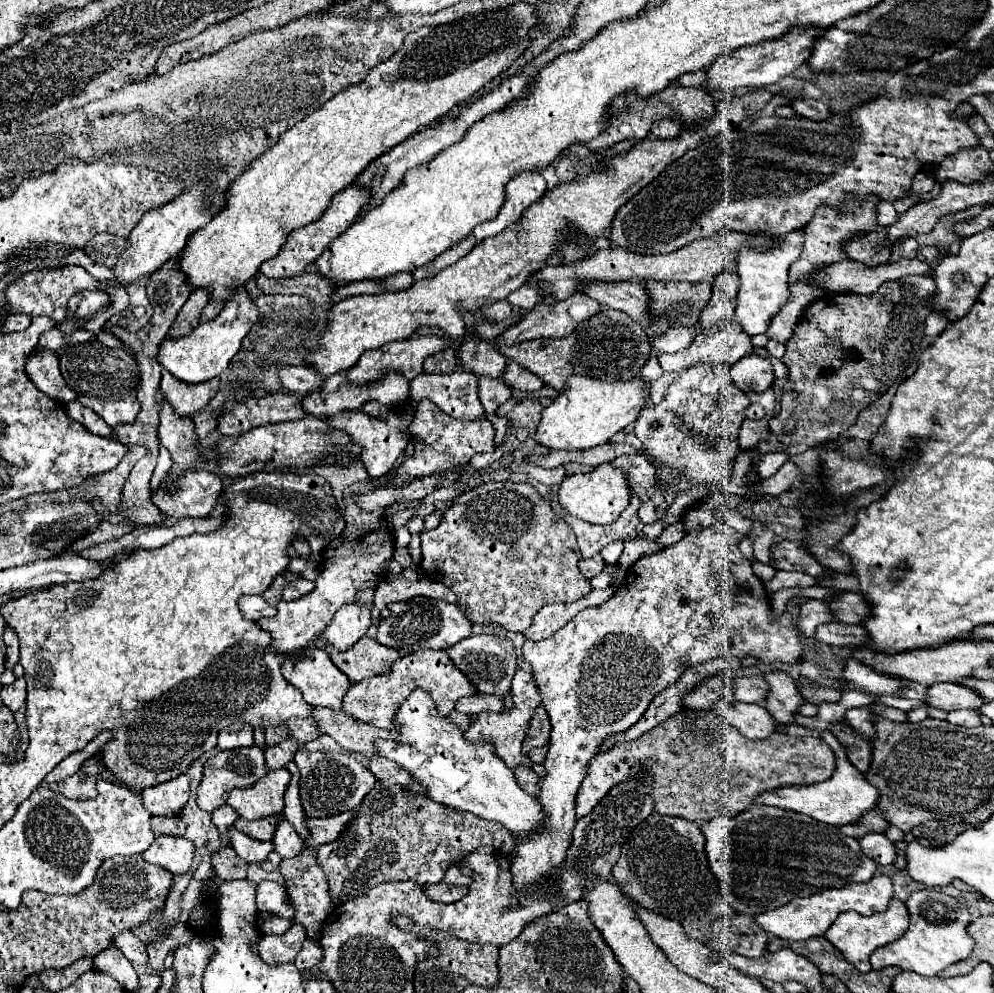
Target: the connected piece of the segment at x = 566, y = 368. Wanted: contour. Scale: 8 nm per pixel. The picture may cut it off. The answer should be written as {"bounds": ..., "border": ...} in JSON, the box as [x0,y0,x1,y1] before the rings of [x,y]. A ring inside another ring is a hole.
{"bounds":[500,310,650,390],"border":[[[602,310],[594,318],[582,322],[570,336],[566,338],[546,338],[546,340],[528,340],[514,346],[500,346],[500,352],[530,370],[542,382],[554,390],[562,390],[566,378],[572,374],[582,374],[600,380],[628,380],[638,376],[648,354],[650,354],[650,338],[642,330],[638,322],[634,322],[628,314],[618,310]]]}

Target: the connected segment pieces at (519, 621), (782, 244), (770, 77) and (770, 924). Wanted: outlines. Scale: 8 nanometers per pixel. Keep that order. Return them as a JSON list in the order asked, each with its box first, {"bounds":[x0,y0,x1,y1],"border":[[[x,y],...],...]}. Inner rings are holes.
[{"bounds":[420,480,590,632],"border":[[[508,480],[462,492],[442,514],[440,524],[430,530],[430,534],[422,534],[420,568],[424,570],[424,578],[444,582],[458,600],[470,608],[472,622],[496,622],[510,632],[522,632],[530,626],[532,616],[542,606],[574,602],[590,594],[590,580],[578,570],[580,558],[574,532],[552,512],[548,500],[544,500],[530,484],[514,484]]]},{"bounds":[736,230,804,337],"border":[[[796,230],[782,238],[776,238],[766,250],[756,250],[754,246],[742,246],[738,252],[738,274],[740,274],[740,292],[736,306],[738,324],[752,337],[764,334],[772,320],[772,316],[780,310],[780,306],[788,300],[788,268],[802,254],[804,232]]]},{"bounds":[702,28,822,94],"border":[[[802,28],[790,30],[790,34],[786,34],[784,38],[734,50],[734,52],[738,52],[738,56],[734,56],[734,54],[720,56],[706,68],[706,80],[704,80],[702,88],[710,94],[718,92],[718,90],[742,92],[744,88],[756,90],[756,88],[780,82],[784,76],[792,74],[798,66],[802,66],[808,60],[810,50],[812,50],[812,42],[814,42],[814,38],[818,38],[820,32],[822,30],[802,30]]]},{"bounds":[756,872,892,940],"border":[[[882,872],[864,884],[848,884],[844,888],[830,888],[830,890],[824,890],[820,894],[812,894],[808,898],[794,898],[786,906],[780,906],[776,910],[768,910],[768,912],[756,916],[756,922],[766,932],[770,932],[778,938],[806,940],[812,936],[822,936],[832,926],[832,922],[836,920],[836,916],[840,912],[854,910],[858,914],[870,916],[870,914],[878,914],[882,910],[886,910],[890,900],[892,900],[892,878]]]}]

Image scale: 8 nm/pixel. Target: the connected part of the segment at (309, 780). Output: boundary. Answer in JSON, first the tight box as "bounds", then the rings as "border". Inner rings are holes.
{"bounds":[294,750,376,818],"border":[[[298,750],[294,762],[300,768],[300,800],[306,818],[328,818],[346,810],[356,810],[376,782],[362,762],[358,762],[356,756],[350,756],[348,752],[336,754]]]}

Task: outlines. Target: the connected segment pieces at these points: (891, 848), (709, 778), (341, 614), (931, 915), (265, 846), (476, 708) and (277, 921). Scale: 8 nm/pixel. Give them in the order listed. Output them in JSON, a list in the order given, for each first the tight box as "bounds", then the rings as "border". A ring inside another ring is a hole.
[{"bounds":[860,834,898,866],"border":[[[866,834],[864,838],[860,838],[860,846],[882,866],[892,866],[898,858],[894,842],[890,842],[884,834]]]},{"bounds":[576,708,836,822],"border":[[[684,708],[676,716],[670,716],[650,732],[642,734],[640,738],[632,742],[622,742],[614,746],[612,750],[598,754],[594,762],[590,762],[590,770],[586,772],[586,778],[582,780],[582,786],[576,794],[576,818],[584,818],[592,808],[604,798],[604,794],[618,782],[640,776],[640,772],[650,772],[654,778],[654,808],[658,814],[666,816],[680,816],[692,822],[704,822],[712,820],[716,816],[728,814],[722,808],[722,796],[738,790],[738,812],[746,810],[752,800],[774,788],[792,786],[792,784],[816,784],[834,774],[836,760],[834,752],[822,738],[792,738],[780,732],[774,732],[770,738],[764,738],[762,742],[750,742],[750,738],[742,738],[738,734],[738,728],[724,722],[716,712],[712,710],[688,710]]]},{"bounds":[314,586,374,650],"border":[[[366,586],[366,590],[358,592],[356,602],[340,606],[334,614],[330,626],[320,634],[314,646],[324,648],[328,642],[334,644],[338,650],[348,650],[354,646],[370,628],[372,616],[370,608],[374,606],[374,588]]]},{"bounds":[870,888,974,976],"border":[[[926,888],[916,890],[906,900],[908,912],[910,912],[910,926],[898,940],[878,948],[870,962],[874,970],[886,968],[886,966],[898,966],[902,970],[912,970],[920,976],[936,976],[946,966],[966,960],[972,952],[974,940],[968,936],[968,924],[970,924],[970,910],[966,904],[956,902],[954,896],[948,896],[944,892]]]},{"bounds":[228,826,274,862],"border":[[[230,826],[228,834],[230,834],[230,846],[246,862],[262,862],[268,856],[268,852],[274,848],[272,842],[258,842],[256,838],[250,838],[250,836],[242,834],[234,826]]]},{"bounds":[456,694,504,714],"border":[[[474,694],[464,696],[456,702],[456,710],[464,714],[480,714],[480,712],[502,712],[504,710],[504,698],[494,698],[494,694]]]},{"bounds":[260,916,292,934],"border":[[[270,916],[270,918],[264,918],[260,928],[264,934],[284,934],[288,928],[292,926],[290,920],[286,918],[280,918],[280,916]]]}]

